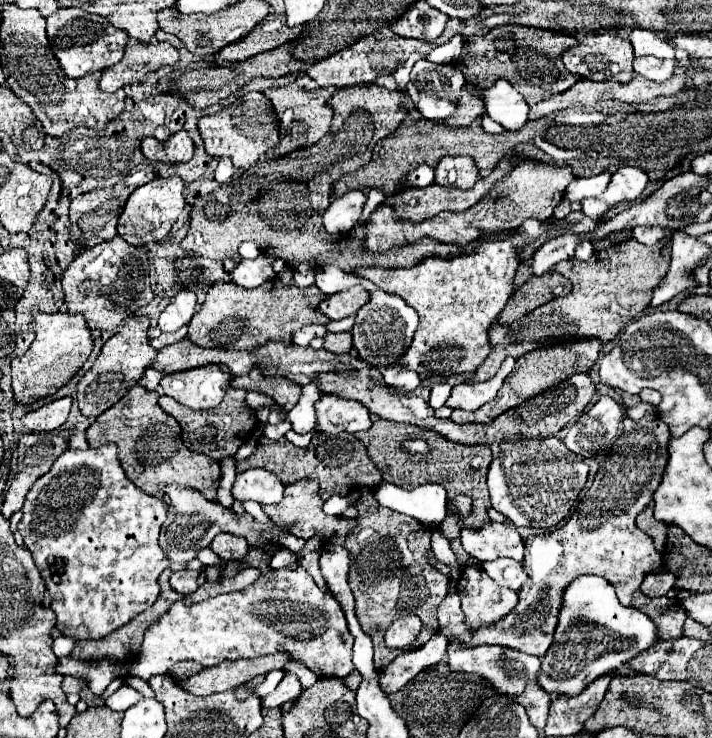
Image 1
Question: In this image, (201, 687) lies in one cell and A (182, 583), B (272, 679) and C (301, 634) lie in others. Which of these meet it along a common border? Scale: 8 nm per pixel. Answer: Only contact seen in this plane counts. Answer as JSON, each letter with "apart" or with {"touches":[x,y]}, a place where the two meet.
{"A":"apart","B":{"touches":[273,670]},"C":{"touches":[249,657]}}

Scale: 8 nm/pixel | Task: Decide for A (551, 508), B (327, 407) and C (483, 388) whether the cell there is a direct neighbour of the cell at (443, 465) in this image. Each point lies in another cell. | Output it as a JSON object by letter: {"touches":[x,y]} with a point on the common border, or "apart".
{"A":{"touches":[487,484]},"B":{"touches":[365,429]},"C":"apart"}

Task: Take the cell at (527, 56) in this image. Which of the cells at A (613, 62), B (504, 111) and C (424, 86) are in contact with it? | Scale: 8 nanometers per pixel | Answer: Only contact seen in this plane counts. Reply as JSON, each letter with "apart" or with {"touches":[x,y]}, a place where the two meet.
{"A":{"touches":[565,66]},"B":{"touches":[513,87]},"C":{"touches":[462,72]}}

